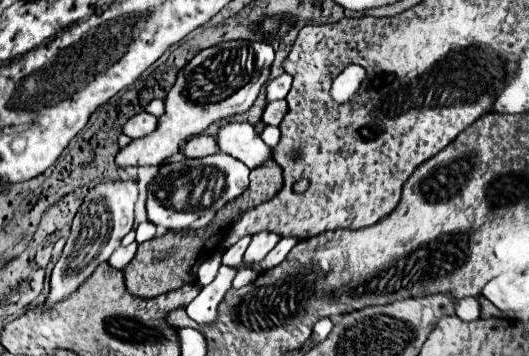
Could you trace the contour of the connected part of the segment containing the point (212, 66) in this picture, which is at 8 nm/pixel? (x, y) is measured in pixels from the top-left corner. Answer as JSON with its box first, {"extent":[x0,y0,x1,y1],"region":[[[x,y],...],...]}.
{"extent":[116,40,274,168],"region":[[[234,40],[234,42],[222,42],[216,44],[212,48],[206,48],[202,52],[198,52],[180,72],[176,78],[176,84],[172,86],[172,90],[166,96],[166,114],[162,118],[158,118],[158,128],[144,138],[136,138],[132,140],[128,146],[124,146],[118,154],[116,154],[116,166],[118,168],[126,168],[126,166],[146,166],[146,164],[164,164],[168,162],[178,150],[180,146],[192,138],[202,134],[212,122],[224,120],[228,116],[234,114],[242,114],[246,110],[250,110],[250,106],[256,102],[262,86],[268,82],[270,76],[270,66],[274,62],[274,48],[270,44],[264,42],[246,42],[246,40]]]}

